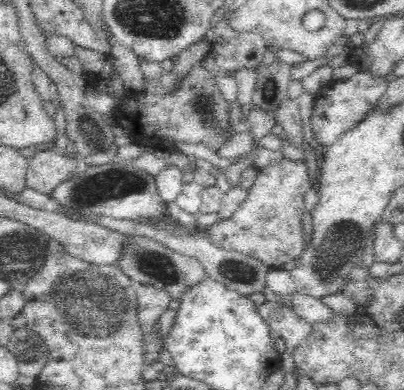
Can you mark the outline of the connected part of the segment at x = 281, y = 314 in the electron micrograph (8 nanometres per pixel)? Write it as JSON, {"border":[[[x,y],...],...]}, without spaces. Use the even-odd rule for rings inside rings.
{"border":[[[266,303],[259,306],[258,312],[269,323],[274,335],[285,340],[288,354],[301,342],[305,342],[309,338],[309,334],[313,332],[313,324],[303,320],[287,306]]]}

